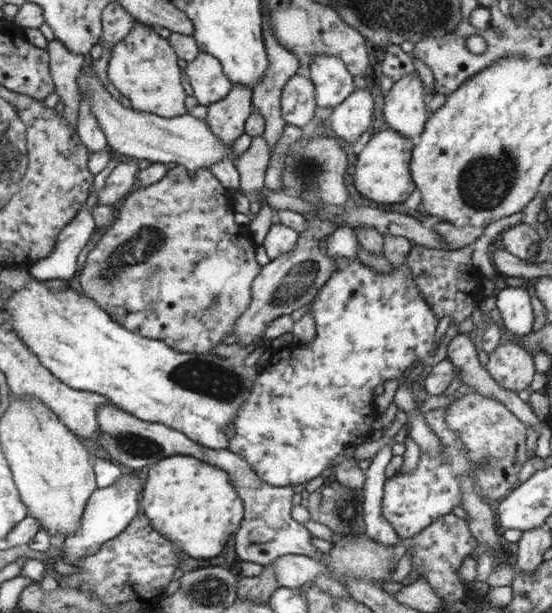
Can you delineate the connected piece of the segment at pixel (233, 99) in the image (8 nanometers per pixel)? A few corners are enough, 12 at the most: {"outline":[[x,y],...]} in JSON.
{"outline":[[232,84],[204,120],[226,145],[251,114],[249,87]]}

